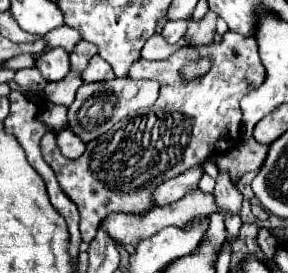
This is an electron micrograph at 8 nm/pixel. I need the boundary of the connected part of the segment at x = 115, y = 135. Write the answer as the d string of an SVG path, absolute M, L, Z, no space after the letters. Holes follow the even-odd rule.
M227 31L219 43L205 49L181 47L165 61L139 59L129 69L129 77L159 81L161 95L157 103L141 115L119 121L111 131L87 143L87 151L79 161L61 155L55 133L45 133L41 139L45 163L55 171L63 193L77 205L85 243L91 243L97 227L109 213L145 215L151 209L151 193L157 185L201 165L211 155L233 149L241 139L239 101L265 81L265 67L253 37ZM201 55L213 59L211 71L193 83L185 83L179 69Z

